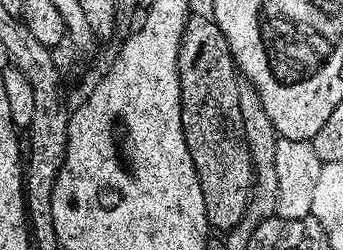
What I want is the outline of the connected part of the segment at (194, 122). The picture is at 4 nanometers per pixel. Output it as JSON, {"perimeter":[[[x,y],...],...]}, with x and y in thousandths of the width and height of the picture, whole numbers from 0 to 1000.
{"perimeter":[[[551,64],[531,124],[531,172],[519,188],[531,524],[542,540],[554,636],[566,636],[566,684],[577,684],[577,732],[589,748],[589,796],[601,812],[609,904],[630,924],[662,924],[700,888],[706,860],[717,860],[723,800],[735,792],[741,684],[729,588],[717,588],[717,524],[706,508],[706,440],[694,428],[703,312],[694,304],[688,240],[676,228],[671,172],[659,172],[653,128],[630,104],[627,84],[595,68]]]}

